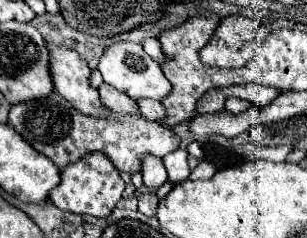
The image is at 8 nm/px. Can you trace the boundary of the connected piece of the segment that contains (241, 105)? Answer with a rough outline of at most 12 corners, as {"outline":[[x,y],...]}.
{"outline":[[227,99],[229,113],[243,113],[251,107],[245,99]]}

